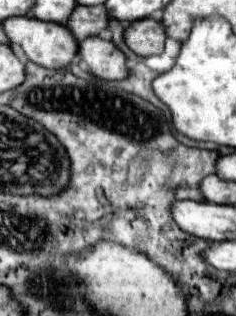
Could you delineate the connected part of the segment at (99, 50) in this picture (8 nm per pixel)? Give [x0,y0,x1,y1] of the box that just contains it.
[79,37,129,81]

